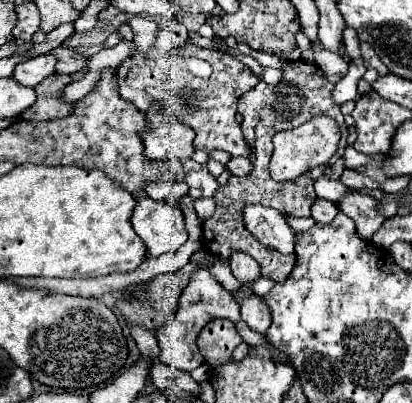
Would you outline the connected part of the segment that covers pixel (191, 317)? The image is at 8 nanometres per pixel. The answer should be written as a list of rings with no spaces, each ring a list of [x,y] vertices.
[[[200,268],[180,294],[176,316],[158,332],[158,342],[160,342],[160,352],[162,352],[160,360],[168,366],[174,366],[176,370],[192,372],[194,368],[198,368],[204,362],[204,358],[196,346],[196,338],[210,320],[217,318],[232,320],[232,322],[242,320],[240,306],[236,304],[232,294],[220,286],[220,282],[210,274],[210,270]]]

